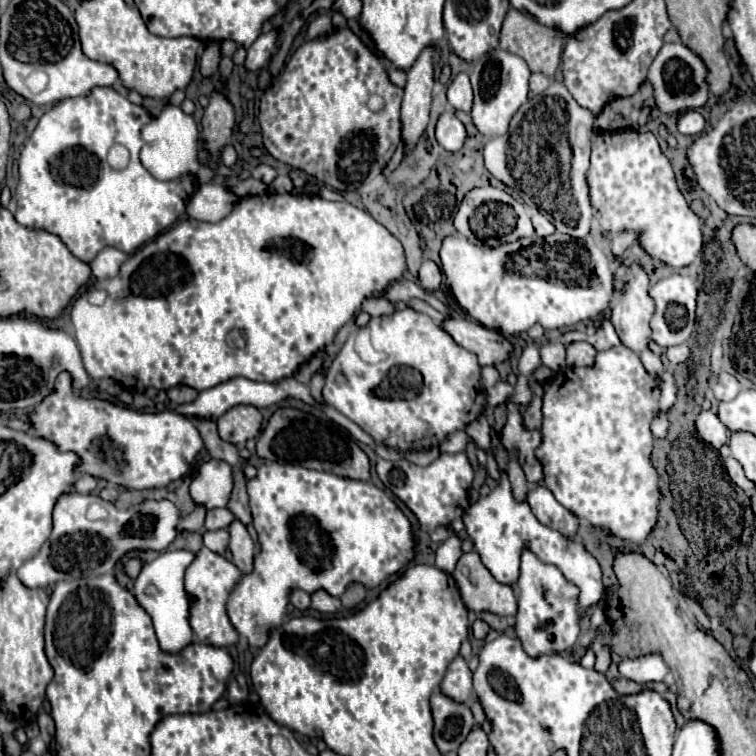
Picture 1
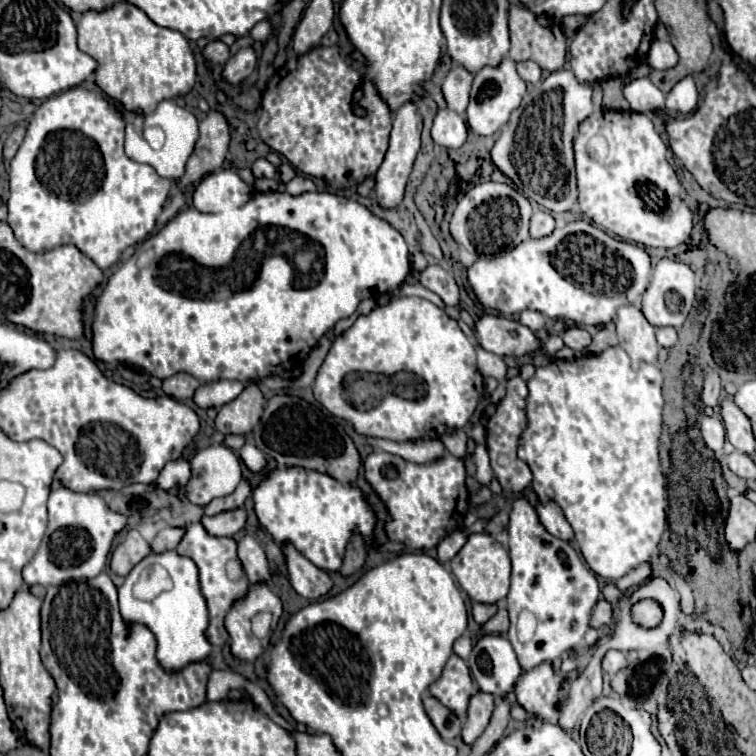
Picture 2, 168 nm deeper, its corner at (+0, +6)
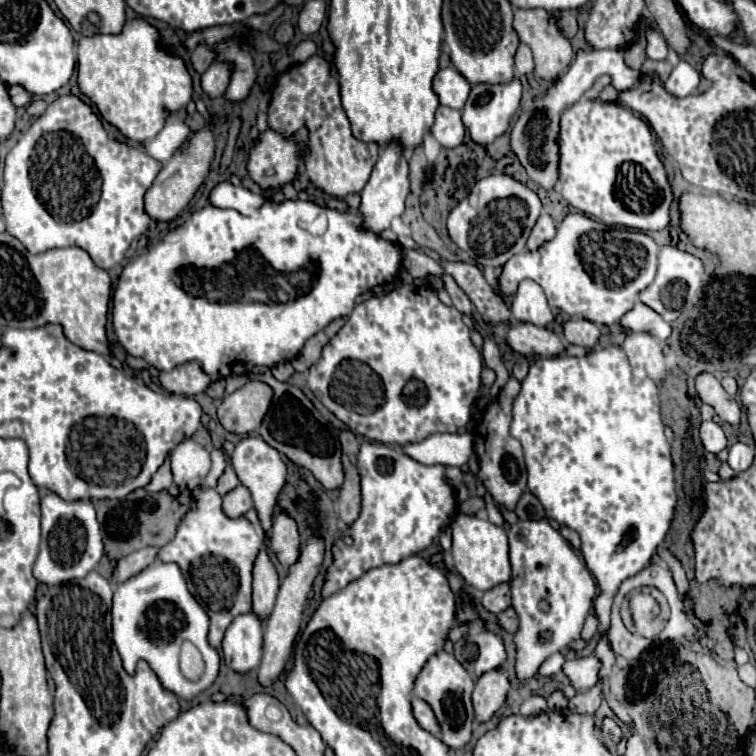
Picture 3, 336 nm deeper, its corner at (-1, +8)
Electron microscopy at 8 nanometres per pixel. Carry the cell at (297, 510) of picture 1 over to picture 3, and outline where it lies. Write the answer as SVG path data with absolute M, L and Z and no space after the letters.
M254 612L240 614L224 632L222 652L228 668L244 674L260 666L264 652L264 618Z

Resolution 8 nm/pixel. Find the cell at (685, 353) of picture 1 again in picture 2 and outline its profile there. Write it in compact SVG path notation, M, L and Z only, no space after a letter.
M671 326L657 328L657 342L659 342L663 348L671 348L671 346L677 342L677 330L671 328Z

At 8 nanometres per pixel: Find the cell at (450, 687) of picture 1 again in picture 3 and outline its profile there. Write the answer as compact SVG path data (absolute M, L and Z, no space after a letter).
M444 650L432 656L432 660L428 660L428 664L424 666L424 672L420 672L420 676L416 678L414 694L432 706L442 726L442 742L446 742L450 748L462 748L470 740L474 724L474 710L470 702L472 688L474 680L466 672L466 668L452 654Z

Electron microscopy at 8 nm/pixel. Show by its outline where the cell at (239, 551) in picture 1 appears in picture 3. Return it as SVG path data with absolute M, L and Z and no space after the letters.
M260 550L256 560L254 560L254 570L252 570L252 612L268 618L272 614L274 602L276 602L276 594L278 594L278 572L270 560L270 556L266 554L266 550Z

